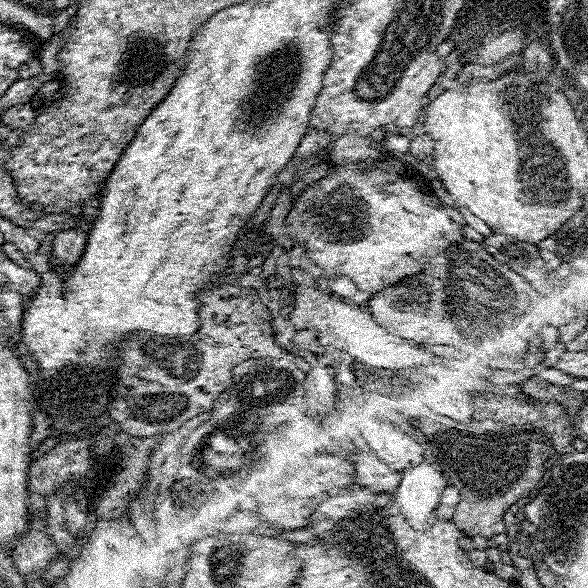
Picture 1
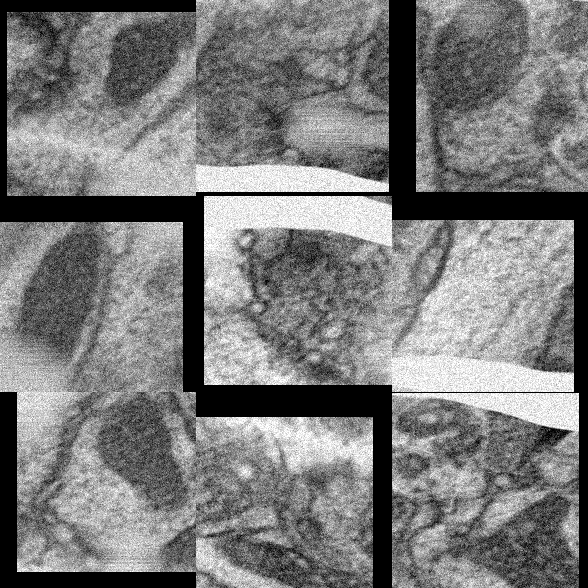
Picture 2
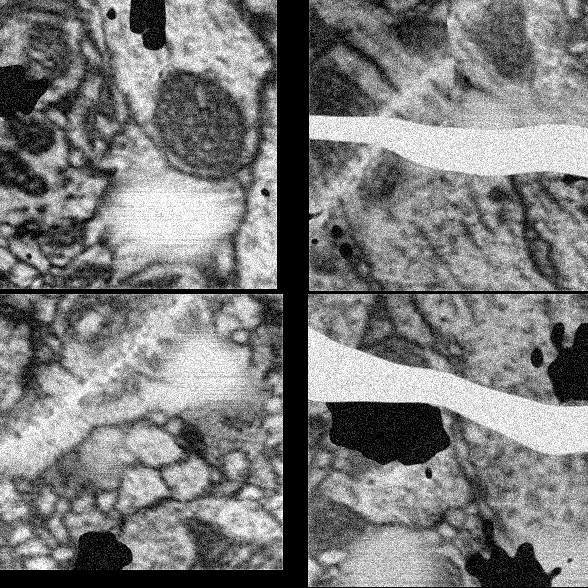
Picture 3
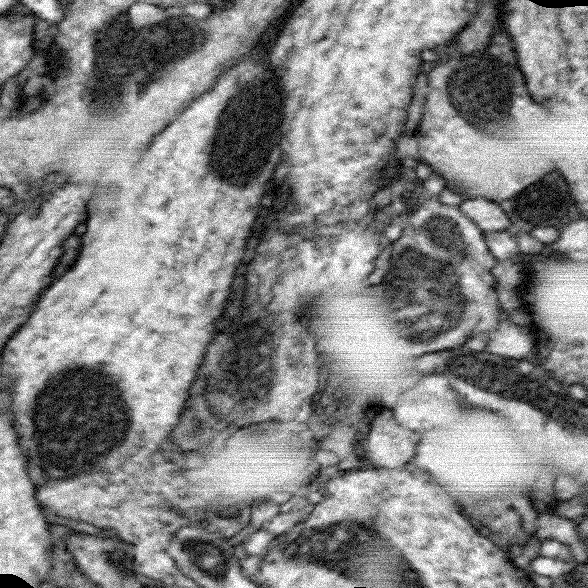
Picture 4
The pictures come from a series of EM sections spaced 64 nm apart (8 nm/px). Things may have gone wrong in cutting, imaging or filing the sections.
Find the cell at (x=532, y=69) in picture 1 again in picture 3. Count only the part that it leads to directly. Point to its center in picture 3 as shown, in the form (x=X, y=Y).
(x=379, y=329)

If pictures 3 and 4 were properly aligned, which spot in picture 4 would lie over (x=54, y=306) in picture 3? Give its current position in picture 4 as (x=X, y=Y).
(x=505, y=267)

